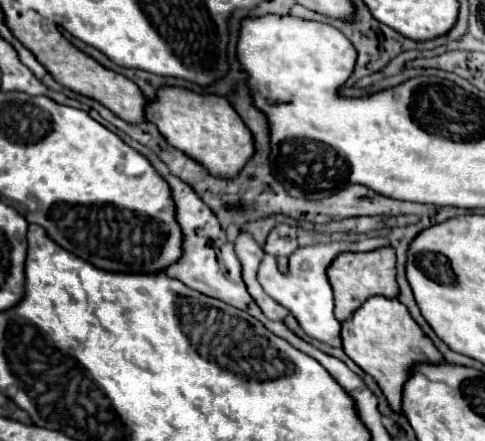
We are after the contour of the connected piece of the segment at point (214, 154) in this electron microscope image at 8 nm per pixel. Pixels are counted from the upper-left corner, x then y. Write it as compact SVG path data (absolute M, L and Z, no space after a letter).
M163 86L157 90L155 98L147 102L145 116L151 124L157 126L161 136L171 142L171 146L191 154L191 158L203 162L203 166L207 166L207 170L219 178L233 178L253 156L251 150L255 148L251 142L251 132L223 96L197 94L177 86Z

